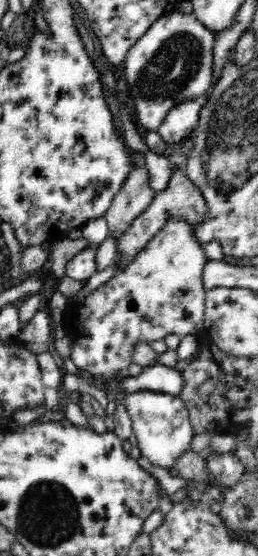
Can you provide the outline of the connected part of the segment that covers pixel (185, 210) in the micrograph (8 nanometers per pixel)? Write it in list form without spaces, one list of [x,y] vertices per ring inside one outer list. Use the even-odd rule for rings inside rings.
[[[176,165],[172,169],[172,177],[170,177],[168,185],[154,195],[152,203],[131,223],[127,232],[117,241],[117,253],[119,253],[117,271],[122,271],[136,257],[136,253],[140,249],[144,249],[144,245],[170,220],[182,220],[197,226],[207,220],[208,212],[209,205],[206,203],[200,188],[185,174],[182,167]]]

